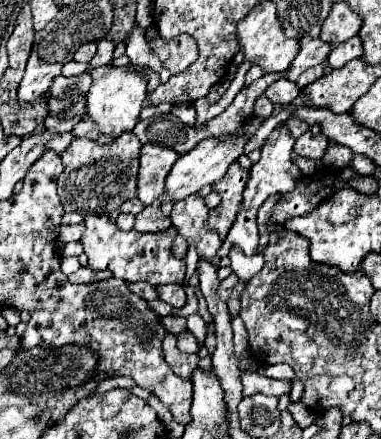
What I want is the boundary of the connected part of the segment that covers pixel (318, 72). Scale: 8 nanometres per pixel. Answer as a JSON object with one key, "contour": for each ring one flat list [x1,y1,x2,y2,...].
{"contour":[[316,65,316,67,310,67,310,69,306,69,300,77,298,77,298,81,296,81,296,85,300,87,300,89,304,89,306,85,310,85,312,81,316,81,316,79,320,79,324,75,324,67,322,65]]}

